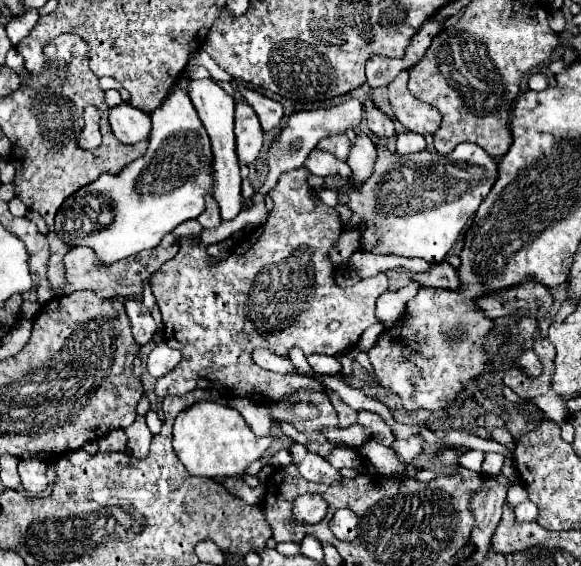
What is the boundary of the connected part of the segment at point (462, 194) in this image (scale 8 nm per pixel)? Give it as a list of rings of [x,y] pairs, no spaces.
[[[378,144],[376,150],[378,150],[378,158],[374,164],[374,172],[370,178],[364,180],[362,186],[354,186],[352,176],[342,178],[334,174],[324,178],[322,188],[336,190],[340,196],[348,194],[346,206],[352,210],[352,216],[348,222],[340,218],[342,230],[356,230],[360,234],[360,250],[364,252],[422,258],[432,264],[442,262],[448,250],[454,246],[466,222],[474,216],[480,202],[494,186],[494,180],[498,176],[498,162],[492,156],[486,156],[486,152],[482,152],[482,148],[474,144],[458,144],[446,156],[438,152],[428,152],[428,150],[420,150],[414,154],[398,154],[382,144]]]

